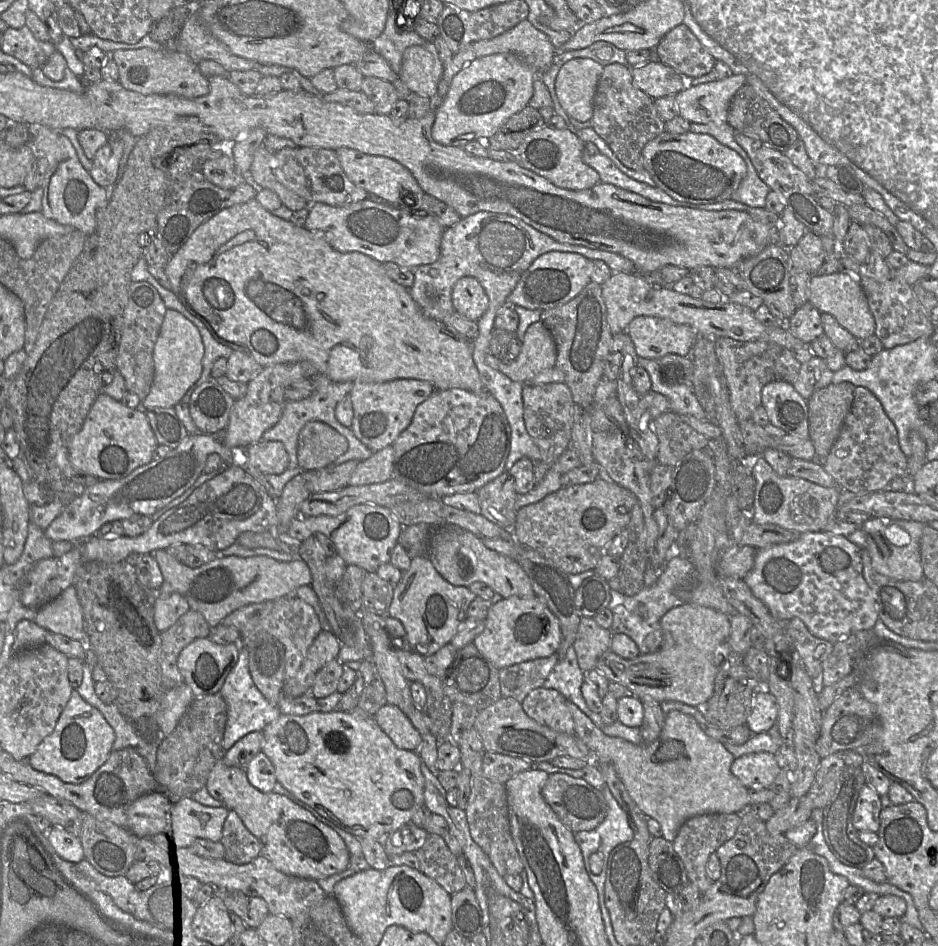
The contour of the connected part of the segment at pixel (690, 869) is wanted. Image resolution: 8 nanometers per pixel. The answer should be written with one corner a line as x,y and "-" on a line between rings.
741,813
703,814
687,819
679,828
672,842
686,868
688,878
703,894
714,883
707,874
707,862
710,855
730,840
741,822

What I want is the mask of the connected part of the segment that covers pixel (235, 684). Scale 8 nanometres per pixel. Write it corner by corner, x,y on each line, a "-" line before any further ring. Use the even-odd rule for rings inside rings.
242,646
239,650
239,657
236,665
227,676
220,694
227,704
227,723
223,736
222,747
228,751
245,735
263,731
270,722
274,721
280,714
277,704
270,703
255,685
248,666
249,652

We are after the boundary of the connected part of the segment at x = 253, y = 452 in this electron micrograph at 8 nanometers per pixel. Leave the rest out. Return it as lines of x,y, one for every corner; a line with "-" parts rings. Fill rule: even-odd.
260,440
247,447
246,464
263,474
281,474
289,466
289,455
281,441

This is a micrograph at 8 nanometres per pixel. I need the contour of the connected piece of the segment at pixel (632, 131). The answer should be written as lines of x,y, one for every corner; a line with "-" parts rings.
619,63
603,67
593,100
592,128
608,144
617,158
628,168
640,170
643,148
647,142
665,131
654,99
633,84
632,71

